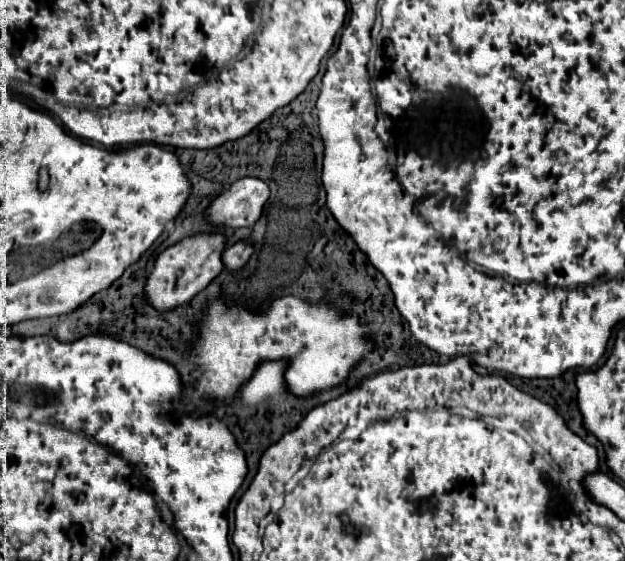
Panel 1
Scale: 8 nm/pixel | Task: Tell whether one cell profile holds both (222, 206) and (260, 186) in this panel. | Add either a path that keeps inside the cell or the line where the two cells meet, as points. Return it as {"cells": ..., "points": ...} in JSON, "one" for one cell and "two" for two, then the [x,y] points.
{"cells":"one","points":[[259,185]]}

